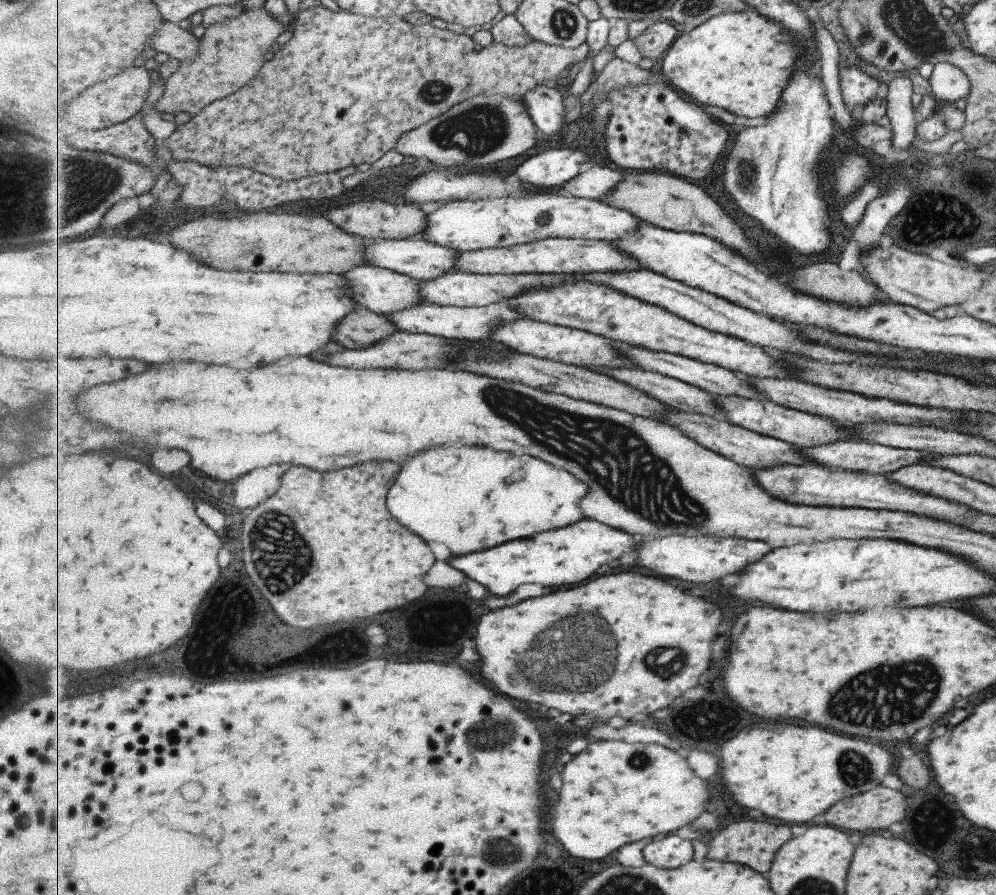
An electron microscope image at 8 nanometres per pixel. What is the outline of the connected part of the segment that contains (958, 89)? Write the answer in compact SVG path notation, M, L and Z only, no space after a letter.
M947 63L933 64L928 78L931 94L939 102L957 102L969 94L969 81L960 68Z

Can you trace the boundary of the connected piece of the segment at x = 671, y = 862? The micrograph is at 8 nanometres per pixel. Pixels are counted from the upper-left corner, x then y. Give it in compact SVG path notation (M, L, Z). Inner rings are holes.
M675 834L657 837L644 852L647 862L661 868L681 868L693 861L693 841Z

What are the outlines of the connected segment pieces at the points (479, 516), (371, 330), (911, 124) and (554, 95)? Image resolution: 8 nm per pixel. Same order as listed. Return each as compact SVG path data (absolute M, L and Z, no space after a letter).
M437 446L407 458L389 490L388 506L399 522L430 542L446 545L453 556L483 552L506 542L577 524L585 518L579 504L589 494L589 486L568 470L533 456L495 452L487 446Z
M358 308L349 312L347 318L337 326L332 340L353 350L369 348L393 334L401 332L387 315L373 312L368 308Z
M897 76L887 84L886 116L892 131L895 150L905 152L915 134L914 110L911 109L911 80L907 76Z
M537 86L526 96L519 96L517 100L523 100L531 118L534 118L535 126L549 136L559 134L567 122L565 122L565 89L557 86Z

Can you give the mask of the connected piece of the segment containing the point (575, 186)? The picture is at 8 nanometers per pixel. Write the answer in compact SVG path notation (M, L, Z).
M592 164L560 189L561 194L603 201L603 198L625 178L621 170Z

